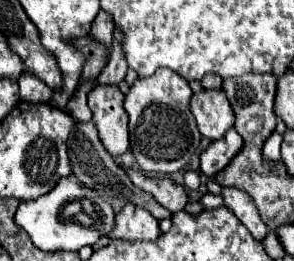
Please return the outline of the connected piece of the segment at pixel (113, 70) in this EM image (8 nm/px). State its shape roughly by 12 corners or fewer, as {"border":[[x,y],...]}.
{"border":[[114,39],[110,61],[98,75],[98,85],[120,85],[126,61],[120,39]]}

